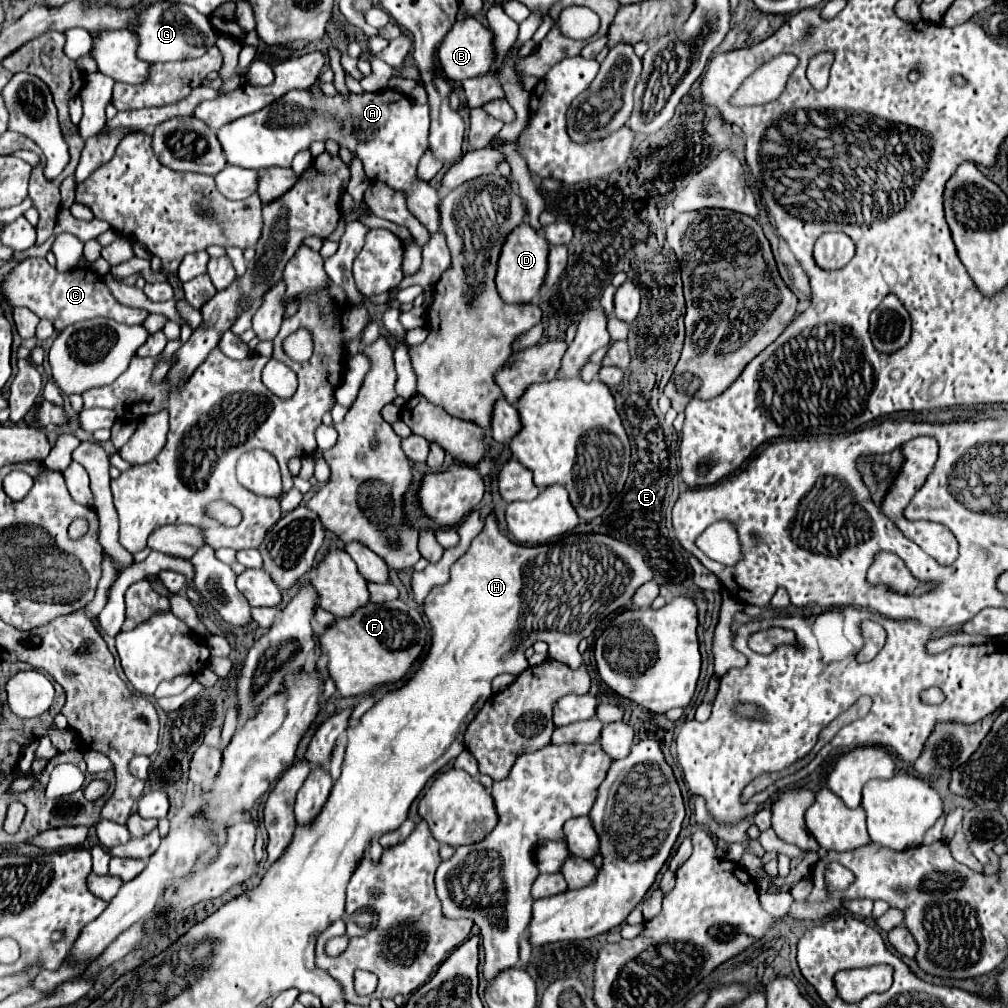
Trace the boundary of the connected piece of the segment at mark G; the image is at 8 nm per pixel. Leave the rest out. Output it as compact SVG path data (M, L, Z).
M169 1L155 3L149 9L141 11L139 27L135 27L135 31L139 35L137 55L149 63L183 61L183 59L201 57L219 39L219 33L213 33L213 27L209 25L209 19L205 15L201 15L197 9L189 5L169 3Z

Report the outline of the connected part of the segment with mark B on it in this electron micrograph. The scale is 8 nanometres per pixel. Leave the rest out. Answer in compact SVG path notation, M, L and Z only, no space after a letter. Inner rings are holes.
M467 17L465 21L455 21L451 31L445 35L441 47L437 49L437 59L439 59L441 73L455 83L461 83L463 79L469 79L469 77L485 75L491 69L491 65L495 63L493 31L485 25L481 25L473 17Z

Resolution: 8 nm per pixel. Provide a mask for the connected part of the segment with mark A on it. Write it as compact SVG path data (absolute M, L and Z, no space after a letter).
M293 89L293 93L285 93L281 101L269 105L269 109L261 109L261 113L253 113L253 117L241 117L241 121L233 121L233 125L225 125L217 131L217 137L223 145L225 157L229 165L245 167L245 169L267 169L267 167L291 167L293 157L299 151L307 151L313 141L337 141L339 147L347 147L357 159L361 159L367 179L383 181L391 189L405 193L407 209L413 217L417 217L427 231L439 231L439 193L427 181L417 177L417 163L425 149L429 147L429 105L417 105L403 93L395 89L385 89L379 93L363 91L361 95L351 93L345 97L339 91L335 95L321 93L319 97L311 95L311 89Z

